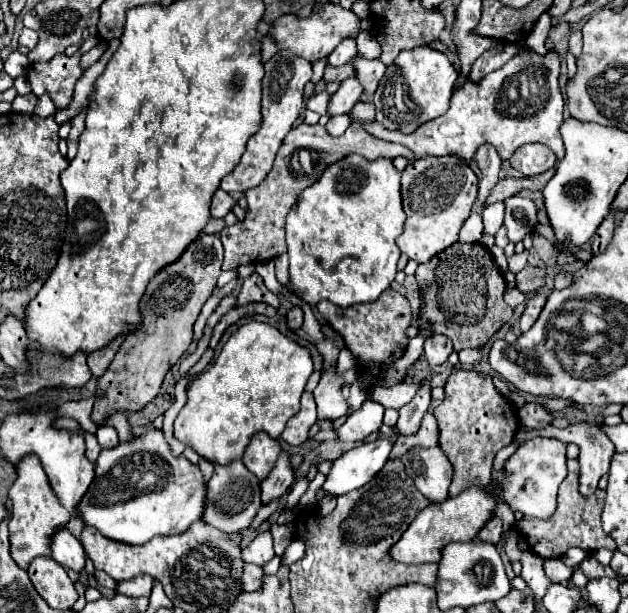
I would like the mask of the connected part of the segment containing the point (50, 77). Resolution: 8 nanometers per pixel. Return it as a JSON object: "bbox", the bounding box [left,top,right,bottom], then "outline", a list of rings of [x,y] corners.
{"bbox":[27,36,97,110],"outline":[[[89,36],[79,44],[79,50],[73,56],[53,56],[51,62],[31,64],[27,70],[27,80],[31,84],[31,92],[39,98],[49,94],[57,110],[65,110],[73,100],[75,82],[83,76],[83,68],[79,66],[81,54],[91,50],[97,44],[95,36]]]}

